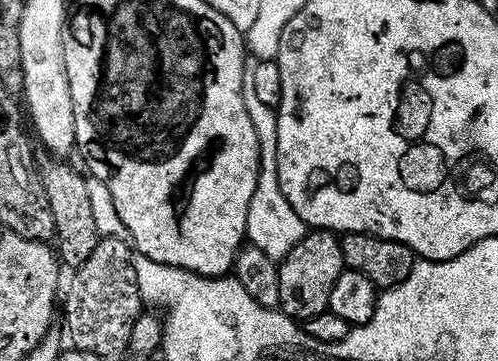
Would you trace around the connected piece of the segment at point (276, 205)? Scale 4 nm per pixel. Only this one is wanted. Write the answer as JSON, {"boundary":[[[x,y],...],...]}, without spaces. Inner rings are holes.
{"boundary":[[[251,79],[244,83],[244,102],[246,111],[250,111],[250,123],[254,123],[254,131],[258,135],[260,144],[260,164],[266,171],[258,175],[258,183],[254,187],[254,199],[250,199],[250,211],[246,215],[246,239],[254,248],[268,255],[274,262],[281,262],[284,256],[309,233],[309,226],[286,203],[286,195],[282,195],[282,187],[278,183],[278,167],[276,166],[276,110],[258,100],[254,92],[254,83]]]}

